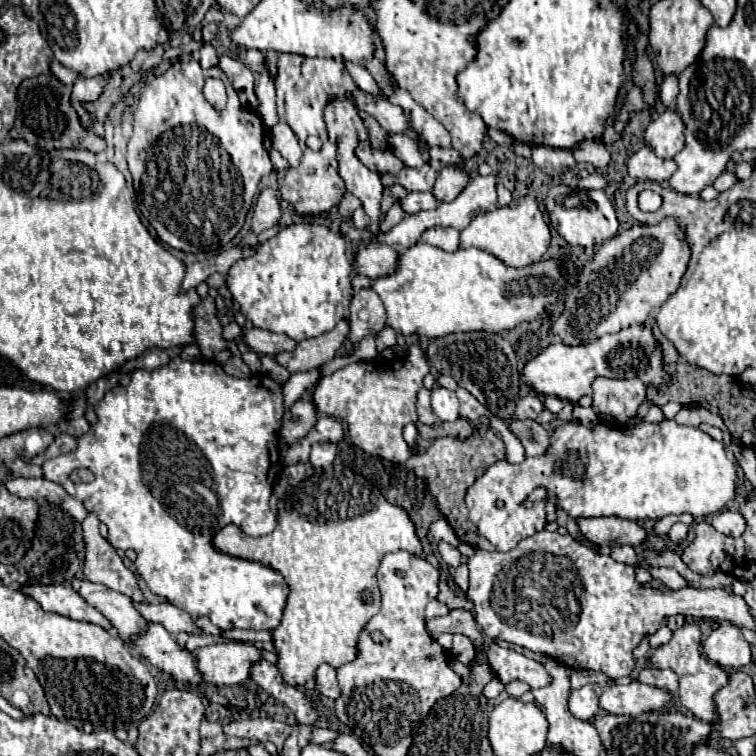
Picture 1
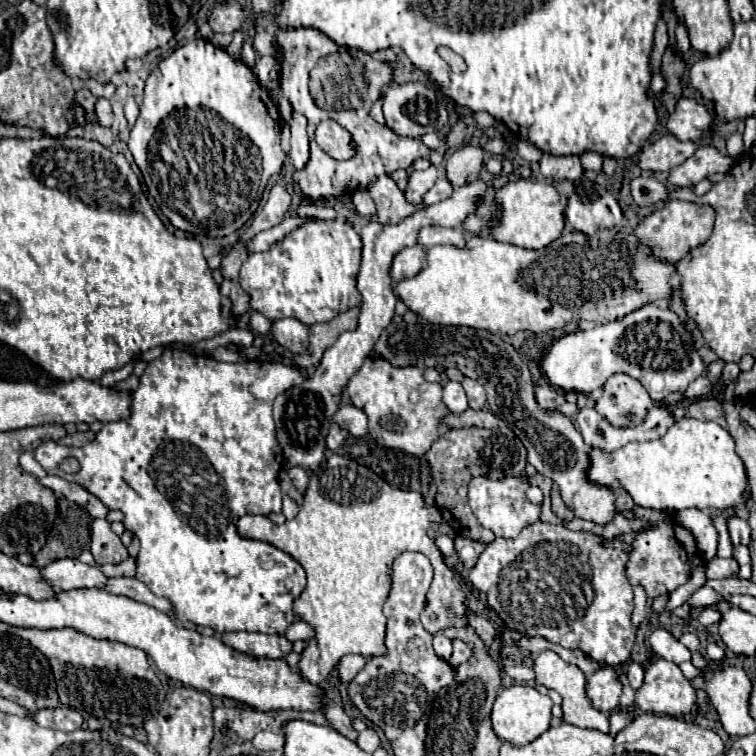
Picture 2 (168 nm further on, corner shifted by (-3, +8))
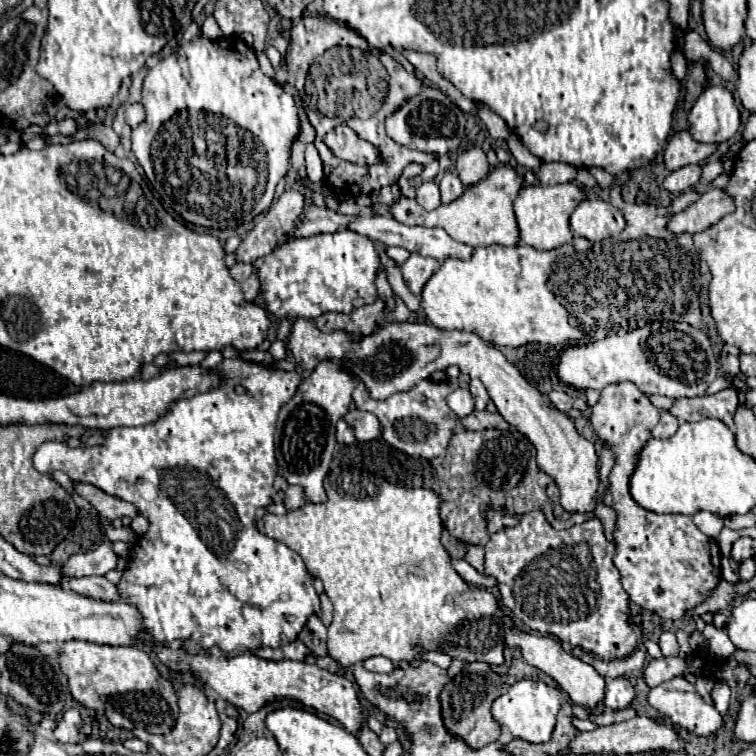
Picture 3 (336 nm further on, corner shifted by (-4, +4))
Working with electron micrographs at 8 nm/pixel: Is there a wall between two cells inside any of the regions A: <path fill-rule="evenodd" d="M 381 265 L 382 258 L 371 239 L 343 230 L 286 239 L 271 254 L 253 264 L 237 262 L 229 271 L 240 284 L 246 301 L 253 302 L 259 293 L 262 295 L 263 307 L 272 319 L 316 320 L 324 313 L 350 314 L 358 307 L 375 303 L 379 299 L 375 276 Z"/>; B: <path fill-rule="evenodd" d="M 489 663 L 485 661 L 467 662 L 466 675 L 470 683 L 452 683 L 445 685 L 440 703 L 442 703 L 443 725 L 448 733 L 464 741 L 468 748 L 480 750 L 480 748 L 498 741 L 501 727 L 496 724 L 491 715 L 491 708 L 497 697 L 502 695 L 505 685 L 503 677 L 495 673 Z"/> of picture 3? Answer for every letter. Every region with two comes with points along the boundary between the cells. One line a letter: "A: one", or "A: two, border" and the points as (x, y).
A: two, border (253, 264), (259, 281), (259, 292)
B: one

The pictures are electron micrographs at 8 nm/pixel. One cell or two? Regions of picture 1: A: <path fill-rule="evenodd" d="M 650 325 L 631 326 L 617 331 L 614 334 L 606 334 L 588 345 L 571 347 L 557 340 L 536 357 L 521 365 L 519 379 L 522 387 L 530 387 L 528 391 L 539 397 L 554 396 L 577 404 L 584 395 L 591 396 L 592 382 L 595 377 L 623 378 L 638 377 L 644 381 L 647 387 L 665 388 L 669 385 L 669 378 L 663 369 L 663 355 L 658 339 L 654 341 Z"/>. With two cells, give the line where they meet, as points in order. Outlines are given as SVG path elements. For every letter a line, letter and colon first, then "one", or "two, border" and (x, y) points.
A: one

